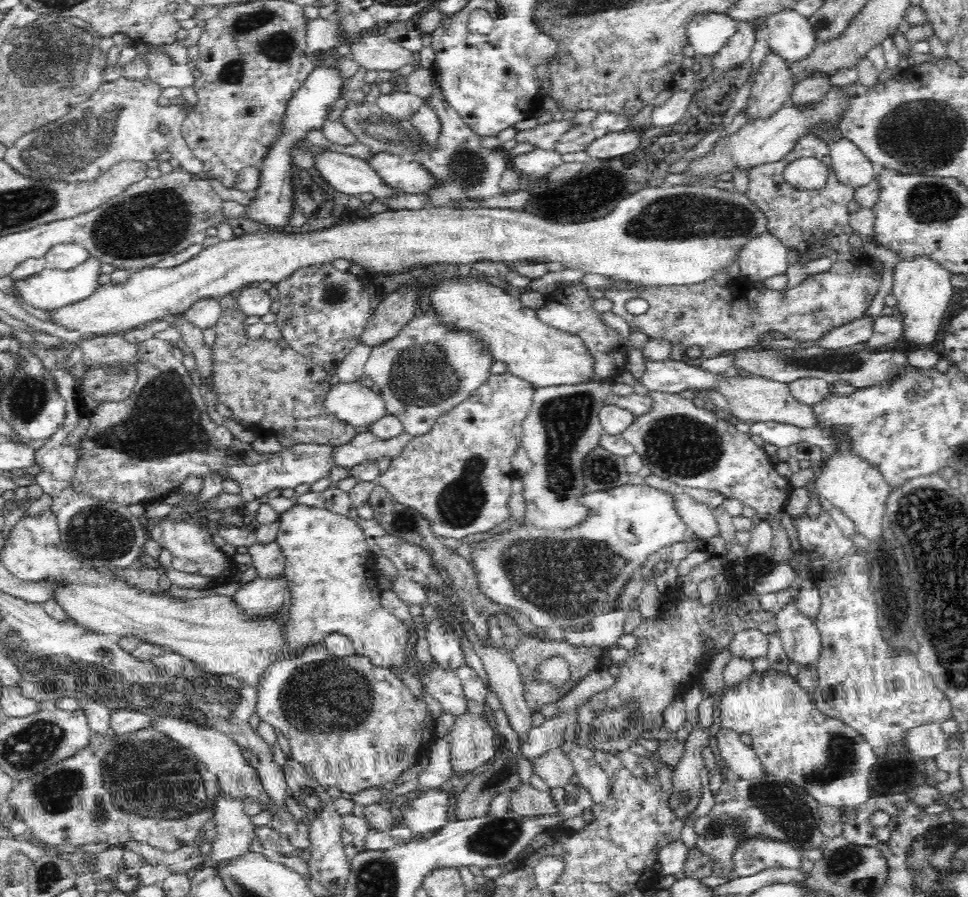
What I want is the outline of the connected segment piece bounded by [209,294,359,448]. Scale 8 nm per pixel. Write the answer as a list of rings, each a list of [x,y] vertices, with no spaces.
[[[228,294],[220,300],[221,315],[215,326],[216,339],[210,347],[211,378],[218,402],[225,404],[232,412],[232,418],[240,424],[244,430],[253,431],[257,436],[272,436],[276,434],[282,448],[292,448],[302,444],[328,444],[340,446],[348,444],[359,430],[350,426],[348,421],[339,419],[325,407],[326,394],[333,383],[326,369],[312,362],[303,354],[292,350],[281,337],[274,340],[250,338],[246,334],[246,324],[242,320],[244,316],[240,308],[236,294]]]

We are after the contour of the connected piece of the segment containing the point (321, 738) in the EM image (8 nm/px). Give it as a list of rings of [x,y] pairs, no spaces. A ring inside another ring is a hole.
[[[323,643],[310,647],[302,648],[295,652],[290,650],[284,654],[283,658],[271,662],[260,676],[260,682],[257,686],[257,714],[262,721],[268,722],[278,732],[282,732],[289,740],[291,746],[291,756],[296,762],[303,764],[308,771],[308,775],[324,788],[338,788],[340,791],[356,794],[359,790],[382,786],[386,782],[396,781],[402,776],[404,771],[410,771],[415,768],[416,758],[424,746],[424,742],[429,742],[434,737],[435,720],[432,718],[430,708],[424,699],[418,699],[398,674],[388,667],[376,666],[370,662],[368,657],[358,656],[356,654],[344,658],[334,656],[327,652]]]

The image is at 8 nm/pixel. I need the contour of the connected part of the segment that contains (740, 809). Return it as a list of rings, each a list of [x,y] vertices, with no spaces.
[[[725,776],[715,795],[715,803],[706,814],[693,821],[697,840],[696,848],[711,858],[712,876],[724,880],[736,880],[734,854],[742,846],[742,842],[750,838],[763,838],[785,842],[798,850],[818,850],[826,841],[820,832],[819,805],[806,789],[794,786],[792,782],[780,784],[768,780],[766,776],[758,779],[742,779]]]

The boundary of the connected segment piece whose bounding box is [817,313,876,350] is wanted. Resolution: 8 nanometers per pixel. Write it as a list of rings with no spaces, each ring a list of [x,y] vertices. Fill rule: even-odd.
[[[860,315],[858,318],[834,328],[824,338],[820,338],[817,344],[824,349],[836,350],[837,348],[854,347],[855,344],[867,342],[874,330],[874,316]]]

